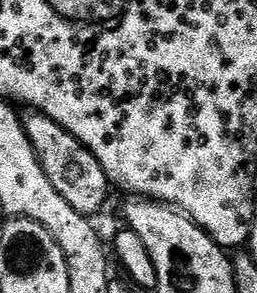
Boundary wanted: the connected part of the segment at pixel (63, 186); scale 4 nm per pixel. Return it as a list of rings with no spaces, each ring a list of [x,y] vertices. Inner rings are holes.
[[[29,111],[24,114],[23,122],[27,139],[54,189],[59,191],[79,215],[96,218],[96,213],[108,203],[109,189],[111,190],[109,176],[103,171],[99,159],[95,159],[95,155],[91,155],[91,151],[83,147],[83,143],[79,143],[75,135],[59,127],[55,119],[47,119],[47,115]]]

